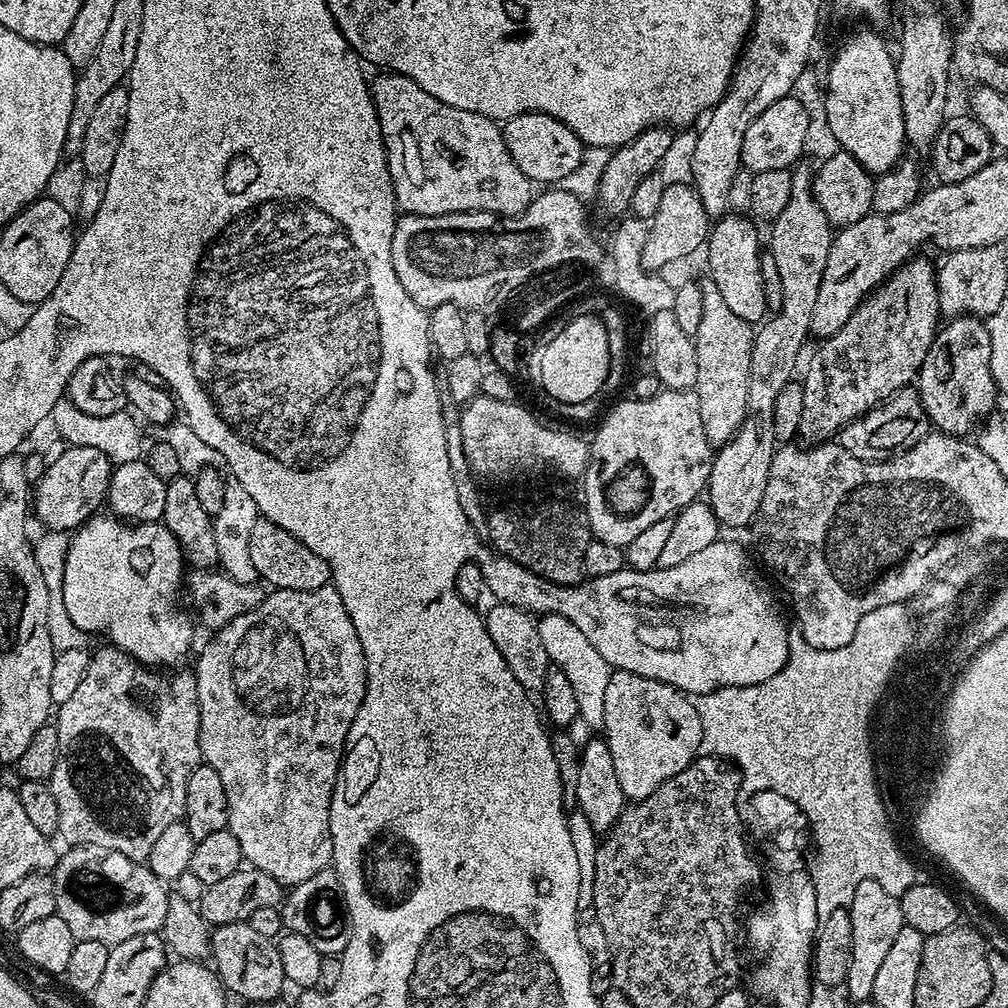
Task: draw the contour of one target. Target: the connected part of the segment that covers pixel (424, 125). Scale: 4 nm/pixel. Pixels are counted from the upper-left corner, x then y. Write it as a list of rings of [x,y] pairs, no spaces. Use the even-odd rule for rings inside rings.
[[[380,74],[370,84],[376,103],[378,122],[388,155],[388,169],[394,186],[399,211],[414,216],[445,216],[455,212],[493,212],[495,216],[517,216],[532,204],[533,181],[518,170],[518,162],[510,158],[501,125],[474,110],[458,110],[434,94],[426,94],[418,82],[405,76]]]

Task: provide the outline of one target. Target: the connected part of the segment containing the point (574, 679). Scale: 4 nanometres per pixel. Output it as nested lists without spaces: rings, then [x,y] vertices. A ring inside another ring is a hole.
[[[545,613],[539,617],[537,624],[549,661],[560,668],[570,681],[570,686],[574,690],[574,699],[578,702],[579,719],[582,724],[584,720],[588,728],[603,729],[606,686],[609,685],[614,670],[602,654],[591,645],[589,638],[579,630],[577,624],[570,622],[564,615]]]

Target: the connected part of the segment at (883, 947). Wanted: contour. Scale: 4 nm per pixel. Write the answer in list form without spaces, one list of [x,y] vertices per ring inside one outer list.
[[[866,879],[858,884],[854,896],[847,907],[850,914],[850,924],[853,927],[853,949],[850,958],[850,970],[844,983],[849,998],[854,1004],[859,1004],[872,997],[874,981],[879,967],[886,958],[895,937],[904,928],[899,897],[889,894],[878,885],[876,879]]]

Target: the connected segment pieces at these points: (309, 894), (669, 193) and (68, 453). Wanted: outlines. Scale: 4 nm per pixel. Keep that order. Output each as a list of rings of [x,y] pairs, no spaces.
[[[331,867],[323,868],[314,878],[295,885],[282,901],[284,927],[302,938],[310,938],[326,956],[339,956],[348,941],[348,907],[344,904],[342,886]]]
[[[684,183],[665,185],[662,202],[658,212],[649,221],[649,232],[641,252],[640,264],[647,272],[658,272],[664,268],[705,247],[710,231],[710,217],[702,206],[695,188]]]
[[[68,446],[65,449],[61,456],[50,460],[39,480],[35,481],[30,508],[45,524],[45,529],[71,533],[105,507],[114,465],[102,450],[94,450],[94,446]]]

